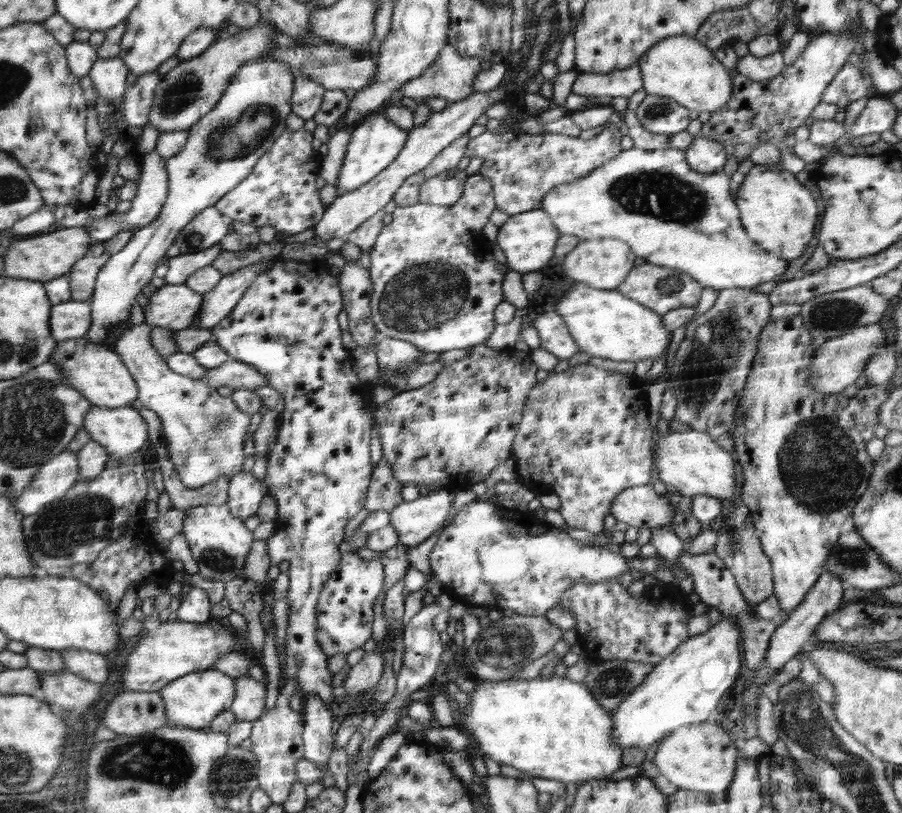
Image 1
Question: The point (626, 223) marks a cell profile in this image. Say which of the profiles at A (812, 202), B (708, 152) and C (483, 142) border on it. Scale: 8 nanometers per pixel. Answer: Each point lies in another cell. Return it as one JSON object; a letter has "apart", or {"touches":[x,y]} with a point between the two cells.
{"A":{"touches":[752,238]},"B":{"touches":[699,170]},"C":{"touches":[578,178]}}

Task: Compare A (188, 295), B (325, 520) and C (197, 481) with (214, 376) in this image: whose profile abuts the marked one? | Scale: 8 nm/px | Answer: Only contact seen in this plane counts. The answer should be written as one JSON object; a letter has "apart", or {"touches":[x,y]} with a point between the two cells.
{"A":"apart","B":{"touches":[253,366]},"C":{"touches":[207,384]}}

